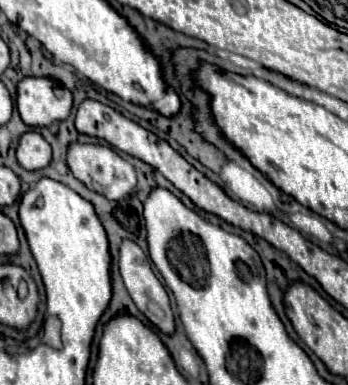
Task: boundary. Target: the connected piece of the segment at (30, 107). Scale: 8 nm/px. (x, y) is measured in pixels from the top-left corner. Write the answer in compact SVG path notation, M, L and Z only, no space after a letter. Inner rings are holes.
M27 76L17 84L17 108L25 124L31 126L49 126L55 120L65 120L71 112L73 106L73 96L71 92L61 86L53 78L37 78L37 76Z

